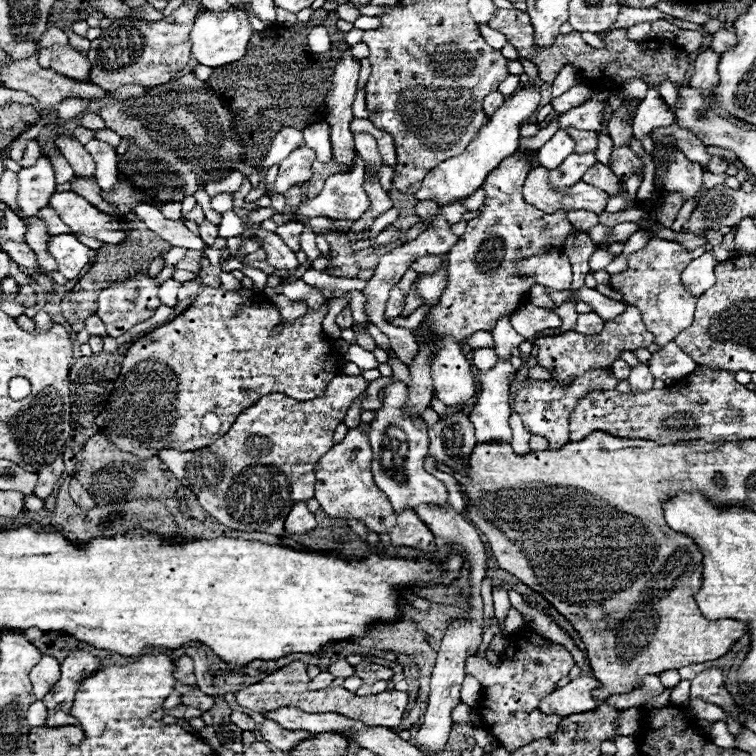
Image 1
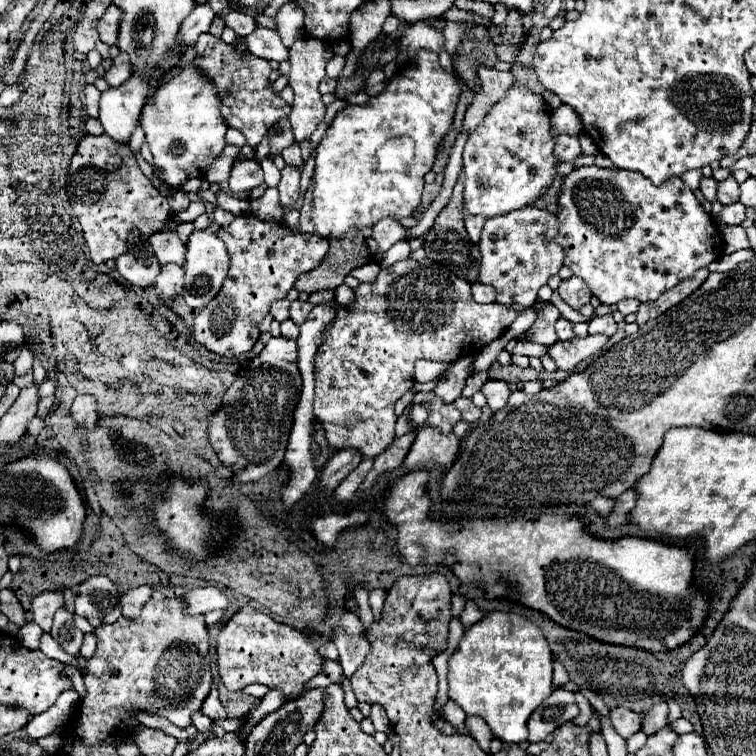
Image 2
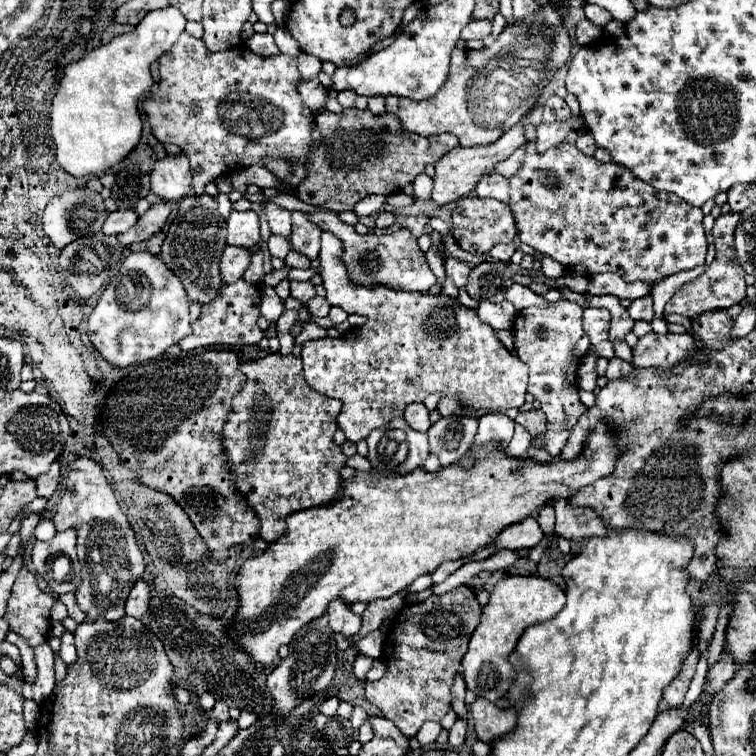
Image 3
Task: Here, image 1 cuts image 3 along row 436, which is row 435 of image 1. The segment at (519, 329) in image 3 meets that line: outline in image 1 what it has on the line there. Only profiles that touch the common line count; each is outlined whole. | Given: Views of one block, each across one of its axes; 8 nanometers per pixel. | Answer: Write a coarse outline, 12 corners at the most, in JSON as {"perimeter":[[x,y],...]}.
{"perimeter":[[588,370],[570,384],[530,380],[512,410],[530,434],[568,444],[578,398],[614,390],[610,370]]}

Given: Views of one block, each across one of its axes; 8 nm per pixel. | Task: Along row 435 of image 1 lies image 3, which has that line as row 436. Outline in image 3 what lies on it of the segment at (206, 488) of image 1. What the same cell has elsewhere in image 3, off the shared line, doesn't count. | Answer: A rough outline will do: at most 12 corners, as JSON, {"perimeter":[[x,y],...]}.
{"perimeter":[[302,360],[244,362],[224,424],[236,488],[284,534],[342,496],[342,402]]}

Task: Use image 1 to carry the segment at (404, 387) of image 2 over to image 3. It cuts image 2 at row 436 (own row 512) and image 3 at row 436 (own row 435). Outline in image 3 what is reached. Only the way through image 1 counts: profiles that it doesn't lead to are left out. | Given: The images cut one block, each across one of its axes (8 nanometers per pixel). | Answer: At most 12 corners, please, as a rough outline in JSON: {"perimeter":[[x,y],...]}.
{"perimeter":[[322,232],[326,298],[364,326],[302,344],[350,442],[434,392],[520,408],[526,364],[474,310],[356,286]]}

